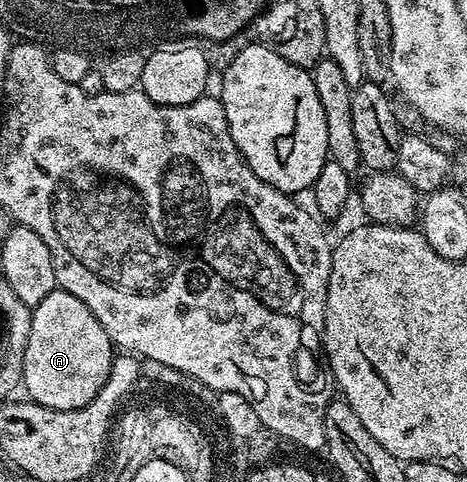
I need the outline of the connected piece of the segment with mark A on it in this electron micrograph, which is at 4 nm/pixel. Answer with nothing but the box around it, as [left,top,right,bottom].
[22,290,113,410]

